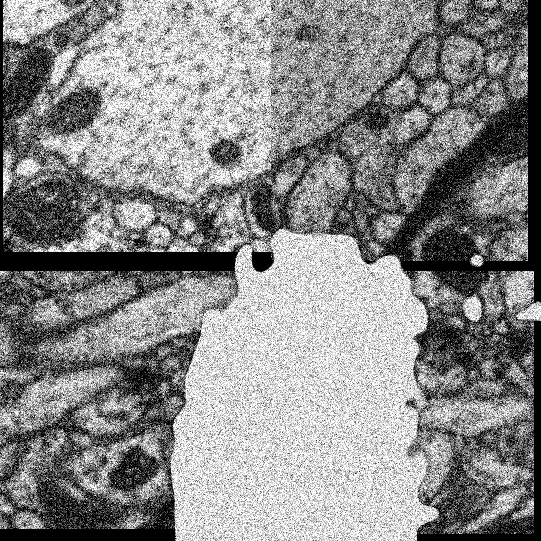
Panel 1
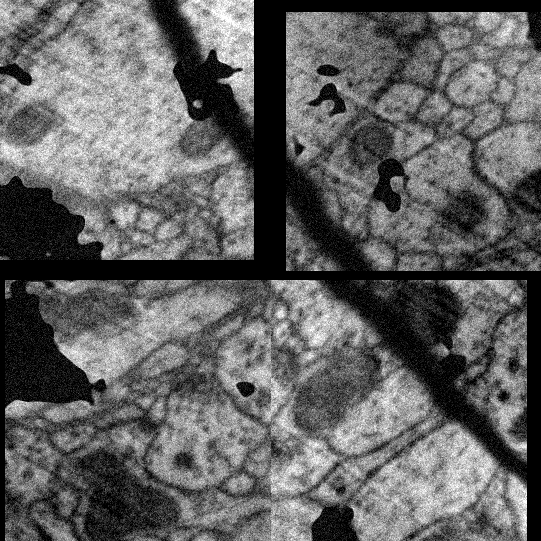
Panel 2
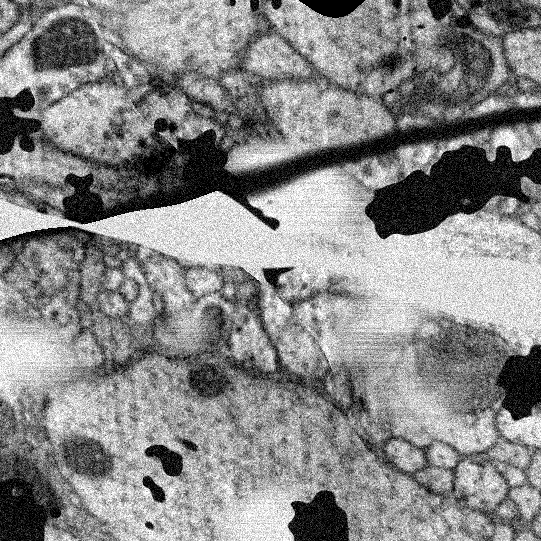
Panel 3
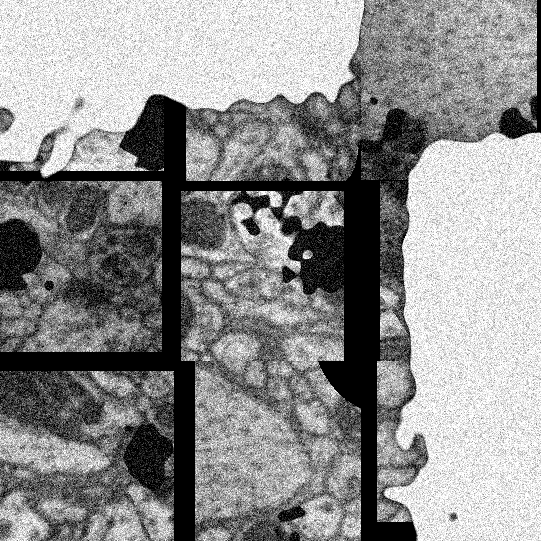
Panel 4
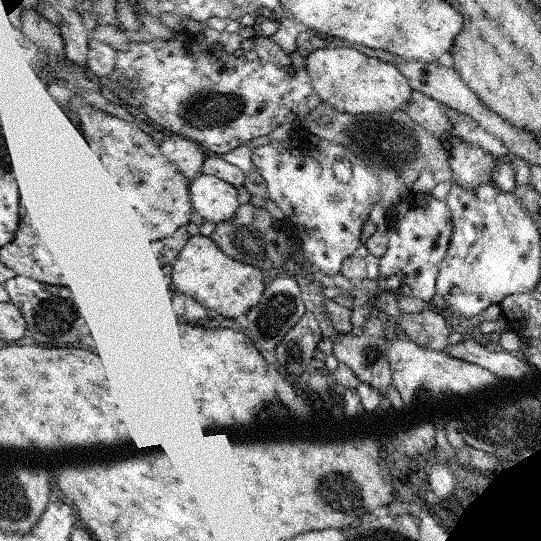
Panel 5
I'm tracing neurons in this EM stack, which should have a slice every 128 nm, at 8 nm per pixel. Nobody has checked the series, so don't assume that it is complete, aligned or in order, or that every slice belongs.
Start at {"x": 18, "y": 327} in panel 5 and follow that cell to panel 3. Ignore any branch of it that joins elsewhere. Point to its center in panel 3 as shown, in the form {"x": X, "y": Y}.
{"x": 411, "y": 458}

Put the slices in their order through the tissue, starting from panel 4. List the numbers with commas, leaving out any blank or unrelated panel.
4, 5, 2, 1, 3

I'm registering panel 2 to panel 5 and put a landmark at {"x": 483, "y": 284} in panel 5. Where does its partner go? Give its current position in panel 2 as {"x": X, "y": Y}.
{"x": 183, "y": 418}

